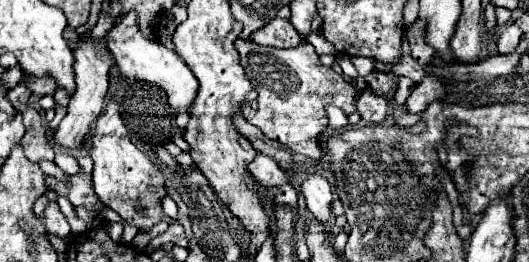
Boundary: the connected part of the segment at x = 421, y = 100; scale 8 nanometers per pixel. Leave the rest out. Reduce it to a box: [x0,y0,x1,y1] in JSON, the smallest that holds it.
[406,75,446,111]

